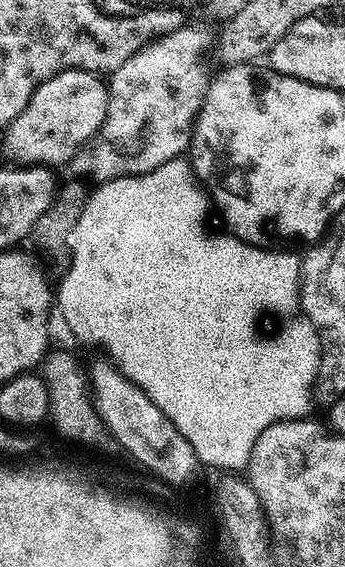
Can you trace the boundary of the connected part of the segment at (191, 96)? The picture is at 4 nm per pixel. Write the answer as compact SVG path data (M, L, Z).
M181 27L157 37L145 49L130 55L130 59L126 59L126 63L122 63L122 67L118 67L107 78L106 119L100 130L68 162L67 172L72 172L69 174L76 179L103 183L119 177L149 173L162 167L162 163L183 158L192 144L192 126L196 114L200 112L209 80L210 73L204 70L204 37L198 30Z

